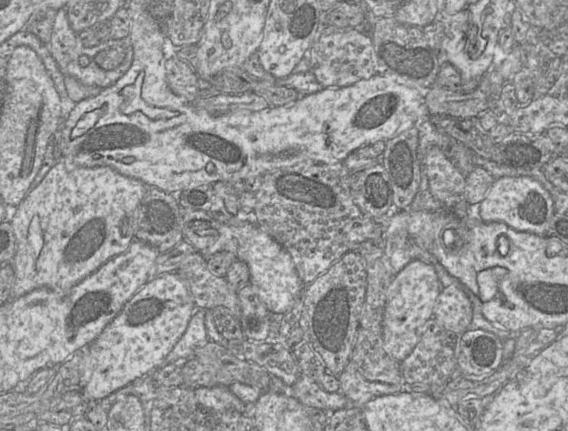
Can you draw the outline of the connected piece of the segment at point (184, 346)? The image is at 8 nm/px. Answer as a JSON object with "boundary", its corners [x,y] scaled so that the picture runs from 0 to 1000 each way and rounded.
{"boundary":[[[343,717],[327,768],[294,824],[285,849],[338,826],[349,807],[357,805],[370,791],[359,745],[361,724],[363,719]]]}

